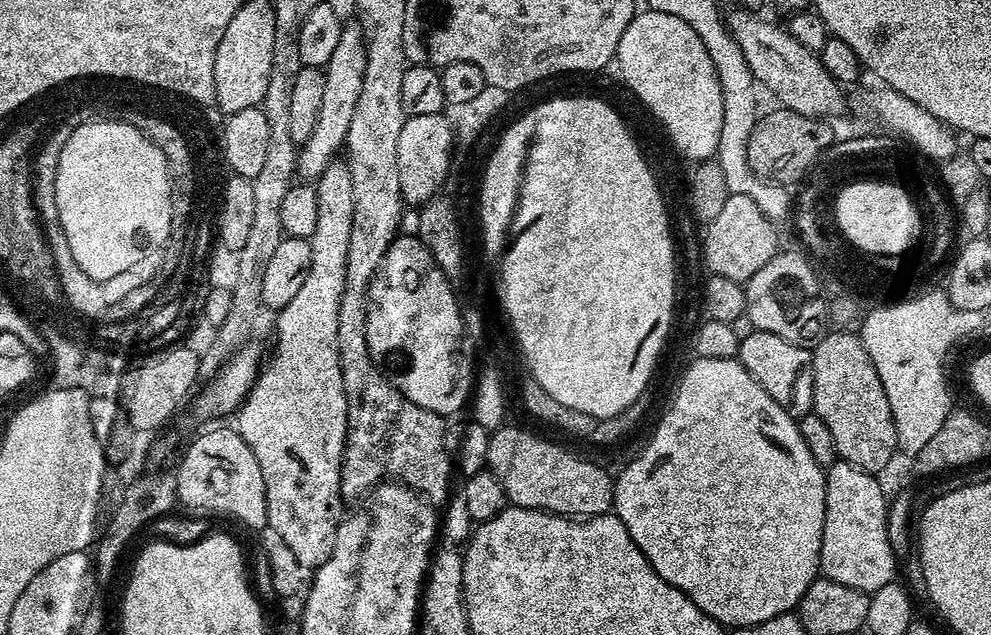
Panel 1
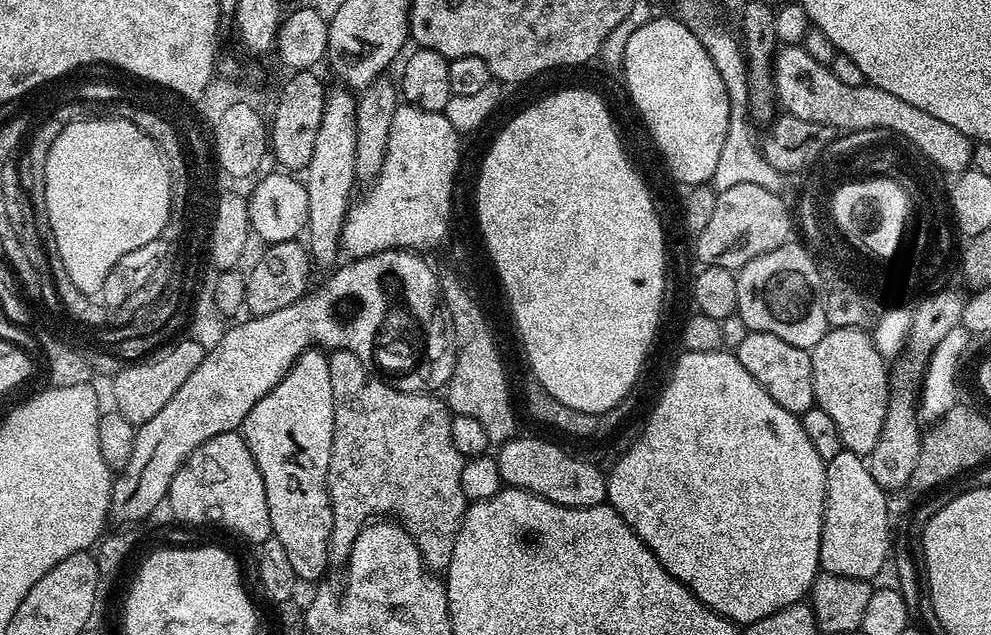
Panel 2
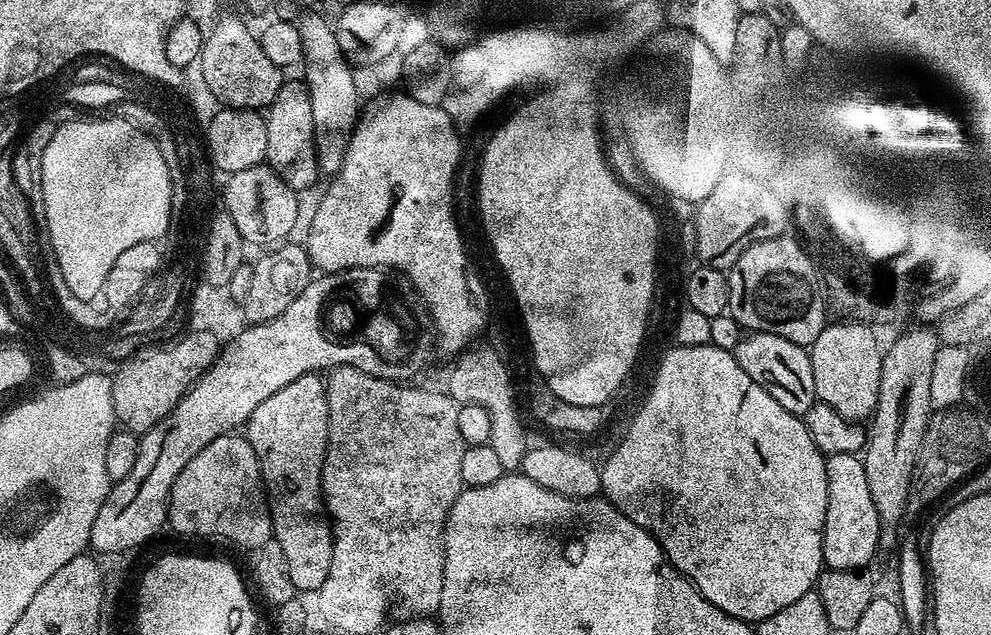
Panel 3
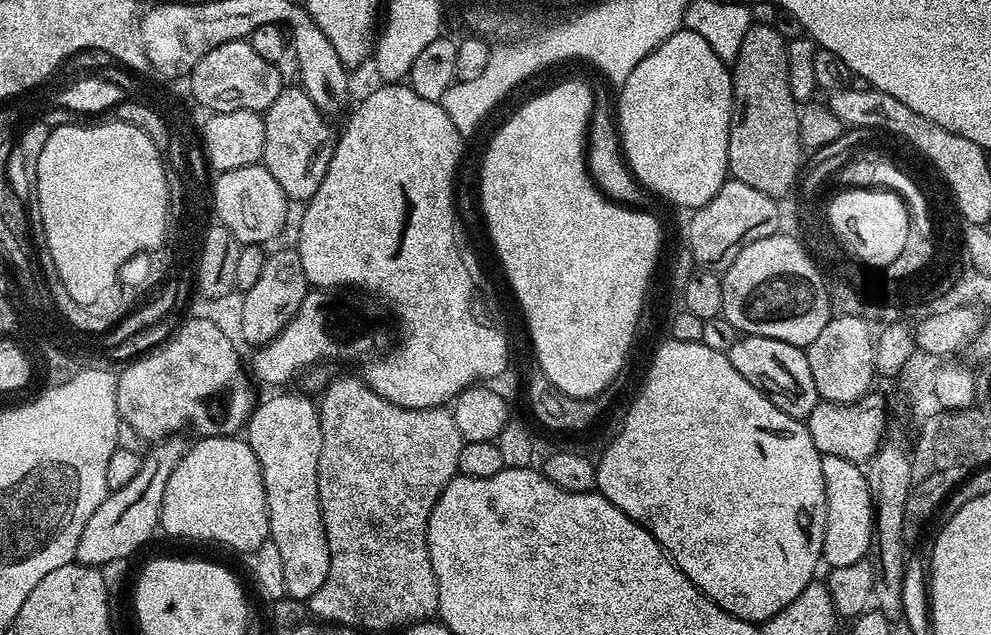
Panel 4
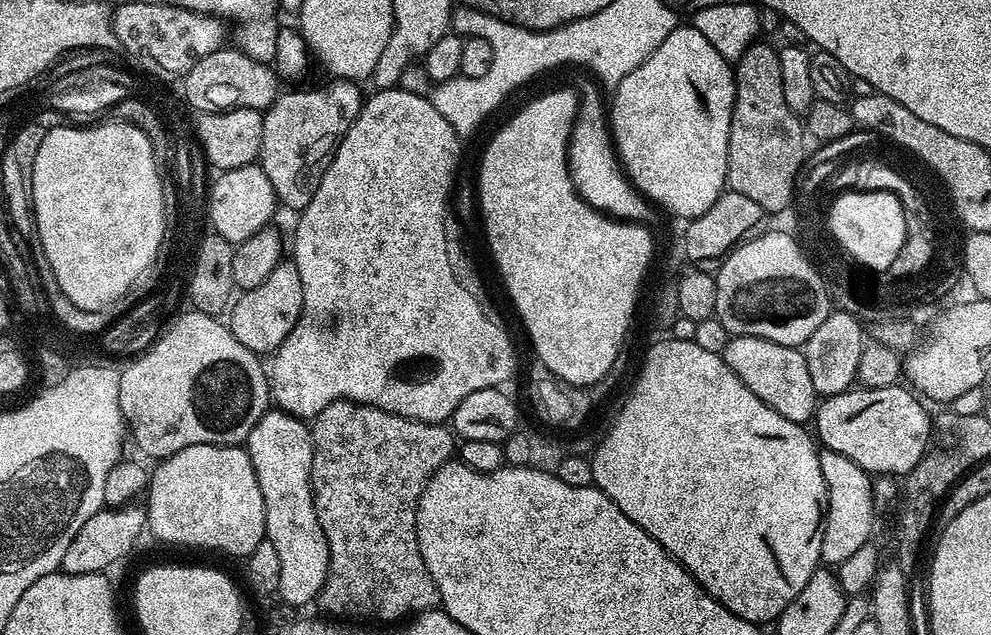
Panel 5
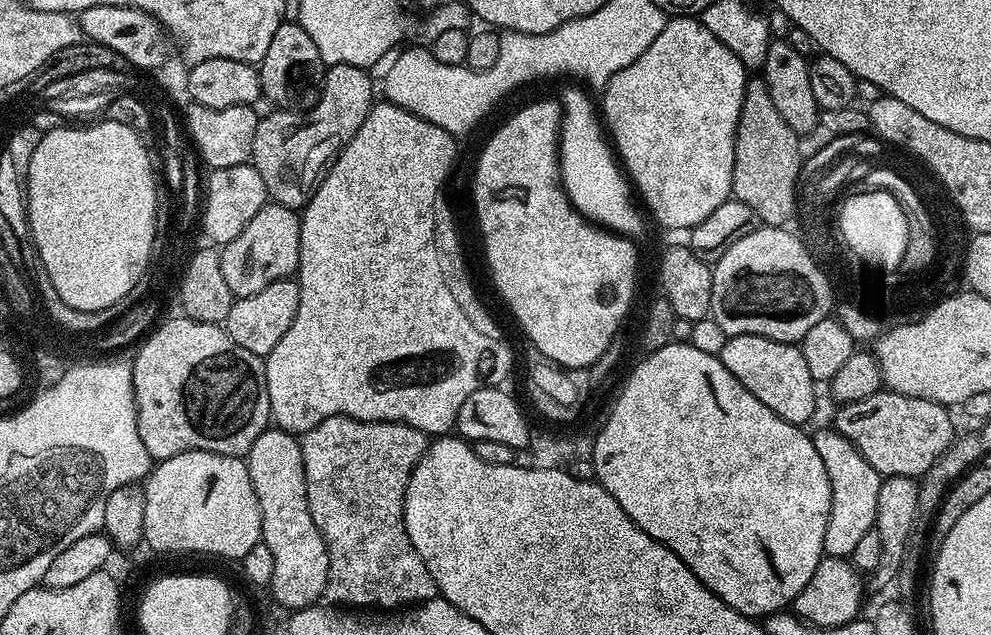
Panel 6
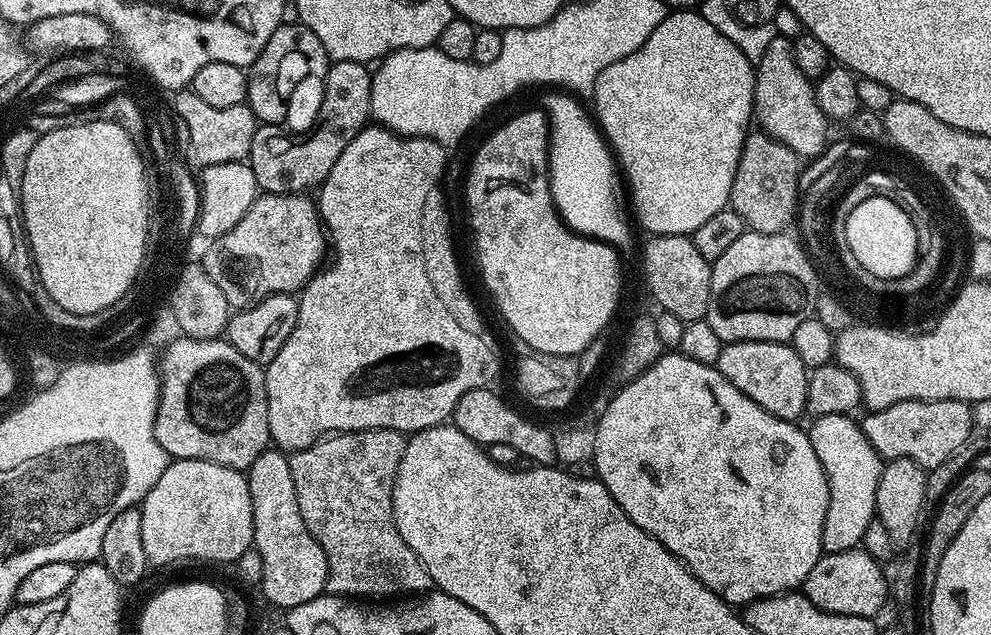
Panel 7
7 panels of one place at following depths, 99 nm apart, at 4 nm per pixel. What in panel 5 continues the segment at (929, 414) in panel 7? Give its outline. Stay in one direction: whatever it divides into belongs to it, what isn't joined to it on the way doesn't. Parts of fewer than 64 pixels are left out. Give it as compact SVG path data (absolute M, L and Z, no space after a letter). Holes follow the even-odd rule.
M900 384L885 388L853 386L842 394L825 396L817 403L815 439L824 448L846 454L850 462L858 462L864 472L907 477L923 458L934 431L933 417L928 417L927 410L919 402L907 387Z

